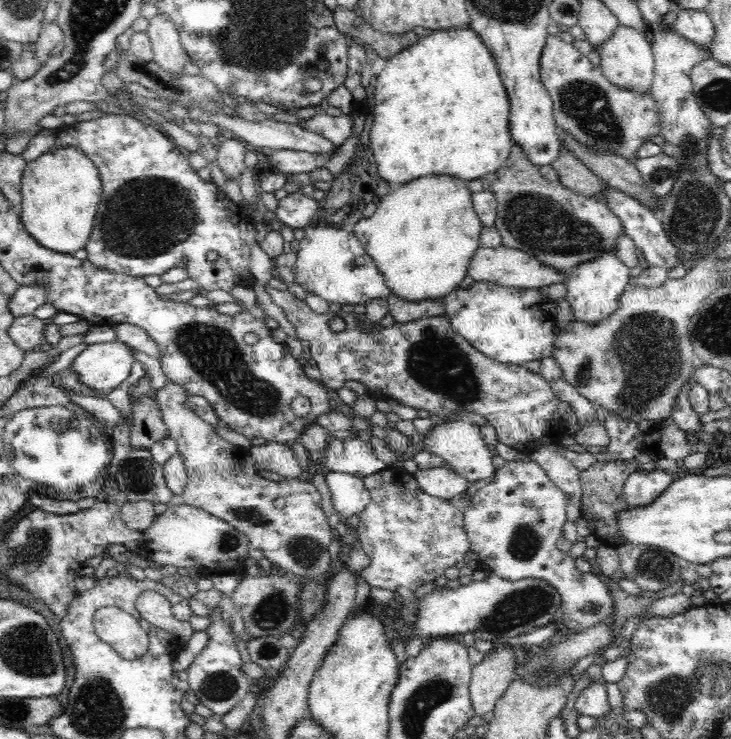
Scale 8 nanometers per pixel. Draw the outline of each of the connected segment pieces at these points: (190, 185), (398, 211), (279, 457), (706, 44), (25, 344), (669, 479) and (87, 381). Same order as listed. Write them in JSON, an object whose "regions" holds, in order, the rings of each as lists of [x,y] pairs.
{"regions":[[[[103,113],[98,118],[92,120],[81,121],[71,125],[62,125],[58,128],[54,147],[58,146],[75,146],[79,148],[96,166],[100,173],[102,181],[101,201],[97,208],[95,223],[92,229],[92,235],[86,244],[87,259],[100,270],[111,270],[112,272],[120,272],[122,274],[142,278],[143,276],[160,276],[164,272],[168,272],[170,268],[174,268],[182,260],[186,259],[186,270],[190,278],[197,282],[198,290],[204,293],[209,290],[226,290],[229,291],[235,286],[250,287],[253,283],[253,274],[249,269],[250,248],[254,242],[257,242],[256,236],[261,230],[249,214],[246,214],[238,203],[230,201],[222,188],[218,188],[211,182],[204,182],[198,176],[197,170],[190,166],[188,157],[180,153],[180,149],[168,138],[162,134],[155,124],[144,125],[140,120],[126,114],[109,114]]],[[[430,174],[410,180],[390,195],[383,196],[374,214],[360,219],[353,226],[352,232],[383,274],[386,286],[402,300],[440,300],[460,289],[460,284],[468,272],[468,264],[476,248],[481,246],[479,239],[483,228],[473,207],[473,193],[466,184],[465,180],[452,178],[447,174]]],[[[267,441],[262,446],[251,446],[248,454],[259,467],[266,467],[285,479],[298,479],[302,475],[300,462],[286,445]]],[[[674,5],[674,9],[678,19],[674,22],[672,30],[688,39],[692,45],[709,50],[715,36],[715,27],[709,14],[705,11],[680,9],[678,5]]],[[[32,314],[17,316],[8,326],[8,335],[16,343],[16,346],[24,352],[39,348],[45,336],[45,328],[48,322],[36,318]]],[[[640,469],[624,484],[625,500],[632,509],[650,505],[675,479],[676,477],[662,470],[647,472]]],[[[115,340],[88,345],[69,368],[77,374],[81,384],[107,395],[128,378],[135,360],[132,348]]]]}

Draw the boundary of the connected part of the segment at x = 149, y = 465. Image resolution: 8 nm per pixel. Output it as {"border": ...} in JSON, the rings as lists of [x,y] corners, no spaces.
{"border":[[[148,449],[131,450],[128,457],[122,462],[116,482],[120,491],[132,501],[148,501],[154,505],[158,503],[170,505],[170,500],[174,496],[170,489],[166,487],[166,479],[164,479],[162,468],[154,461],[154,457]]]}

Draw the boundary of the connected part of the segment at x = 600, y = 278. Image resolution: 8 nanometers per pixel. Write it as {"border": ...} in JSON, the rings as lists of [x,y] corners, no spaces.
{"border":[[[604,252],[598,258],[592,258],[584,264],[578,264],[570,270],[570,276],[566,278],[567,300],[573,318],[578,322],[587,322],[587,324],[598,324],[612,316],[618,306],[620,306],[620,294],[630,280],[630,268],[624,263],[623,259],[617,256],[617,252]]]}

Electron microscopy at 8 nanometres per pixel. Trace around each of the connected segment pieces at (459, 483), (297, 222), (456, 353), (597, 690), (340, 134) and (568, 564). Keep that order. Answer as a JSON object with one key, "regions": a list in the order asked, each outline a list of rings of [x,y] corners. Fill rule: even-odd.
{"regions":[[[[444,467],[418,470],[414,477],[424,493],[448,501],[464,493],[469,484],[462,476]]],[[[297,191],[278,200],[274,212],[286,226],[293,229],[306,228],[319,209],[319,203],[314,198],[304,195],[302,191]]],[[[265,284],[265,290],[280,308],[283,308],[286,318],[295,326],[297,338],[307,342],[311,352],[313,364],[321,372],[321,382],[327,388],[338,390],[344,387],[347,380],[356,380],[366,386],[369,395],[374,399],[390,398],[400,401],[406,406],[416,410],[427,410],[433,419],[448,418],[455,415],[481,414],[487,419],[488,424],[494,426],[500,443],[516,449],[520,453],[536,451],[540,446],[553,444],[559,440],[561,423],[558,404],[560,399],[552,393],[549,379],[540,373],[534,373],[522,365],[511,365],[498,362],[476,350],[464,337],[456,334],[452,323],[443,315],[420,318],[414,322],[395,322],[390,327],[382,327],[378,322],[372,322],[366,317],[364,326],[373,326],[375,333],[365,332],[360,329],[358,321],[359,312],[347,313],[344,310],[315,313],[310,309],[305,300],[294,297],[288,290],[280,291]],[[332,316],[340,316],[346,323],[345,330],[334,332],[328,322]]],[[[590,680],[589,686],[586,686],[578,695],[575,702],[575,709],[578,715],[589,716],[594,719],[602,719],[610,712],[610,703],[605,684],[602,682],[595,682]]],[[[341,113],[340,116],[315,114],[308,120],[300,118],[300,124],[304,129],[324,135],[335,145],[342,145],[352,136],[352,115]]],[[[531,460],[530,462],[507,462],[497,470],[492,482],[484,486],[470,506],[464,512],[464,529],[471,544],[471,550],[480,557],[477,566],[490,570],[491,574],[506,581],[517,582],[526,578],[540,579],[556,588],[561,595],[562,616],[559,624],[566,626],[571,632],[582,632],[589,626],[610,620],[610,614],[615,610],[614,600],[608,584],[598,576],[590,573],[582,574],[577,570],[575,558],[556,547],[556,540],[562,535],[562,528],[567,522],[567,502],[565,493],[560,490],[546,475],[546,472]],[[590,606],[600,606],[590,610]]]]}

